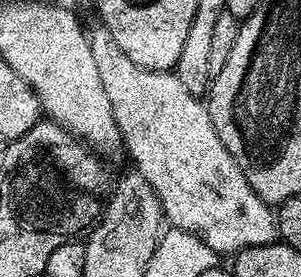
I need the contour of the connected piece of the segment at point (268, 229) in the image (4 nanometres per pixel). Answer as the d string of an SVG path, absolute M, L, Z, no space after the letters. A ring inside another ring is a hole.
M101 23L95 25L95 29L91 28L88 33L92 55L94 56L104 91L108 94L108 103L112 103L112 115L116 115L116 127L122 136L124 153L127 153L134 160L133 168L140 175L144 175L144 179L148 179L152 191L156 191L156 195L160 199L163 218L173 228L195 233L197 237L204 243L208 243L208 247L212 247L214 252L219 255L225 255L225 253L237 255L241 249L275 244L279 240L278 219L275 210L267 205L265 201L262 201L260 195L256 195L256 191L252 191L252 187L248 187L248 179L244 179L244 171L240 171L240 167L236 167L236 159L232 159L228 147L224 147L224 143L220 143L220 135L216 135L216 127L212 127L209 108L199 98L194 97L189 91L185 90L184 83L180 83L180 79L176 79L173 71L161 73L160 71L152 71L144 67L136 67L136 63L132 63L132 59L128 59L128 55L124 55L124 51L120 51L120 46L116 44L116 39L112 39L112 31L108 31L105 25Z

